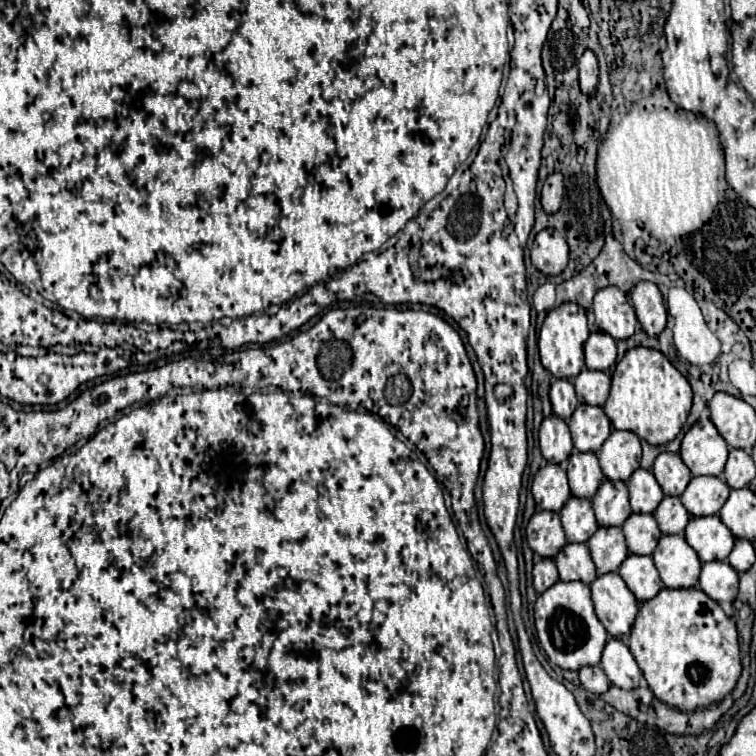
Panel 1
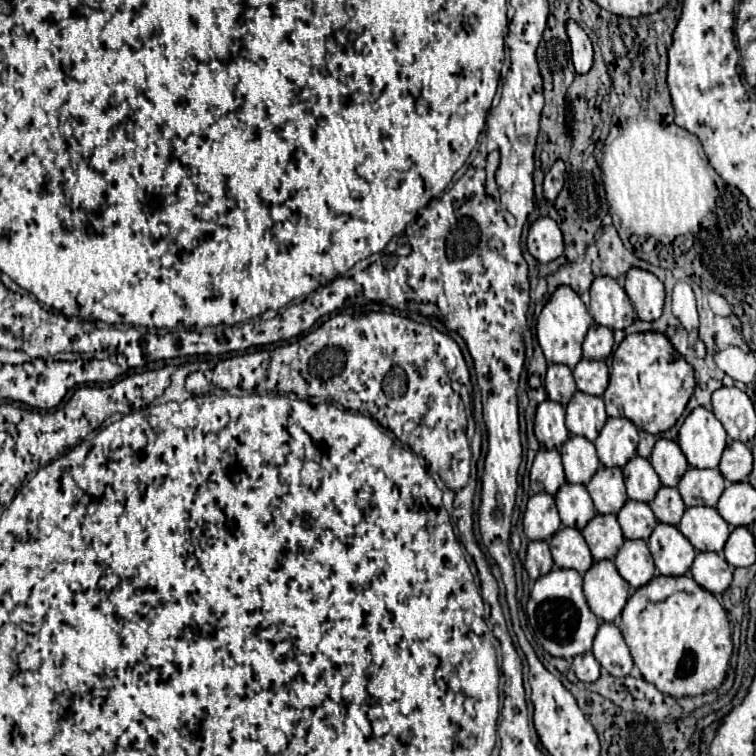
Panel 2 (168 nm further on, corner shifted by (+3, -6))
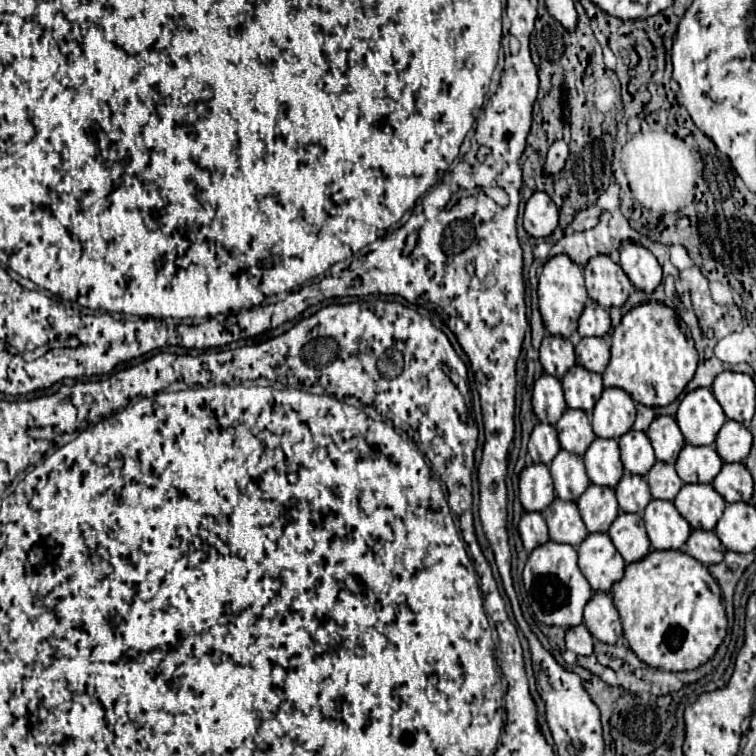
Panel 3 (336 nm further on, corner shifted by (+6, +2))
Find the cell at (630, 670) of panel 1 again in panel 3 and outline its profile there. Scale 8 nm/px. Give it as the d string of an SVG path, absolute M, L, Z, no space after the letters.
M593 592L589 604L585 606L583 622L591 630L591 634L601 642L613 644L621 638L623 628L611 592Z

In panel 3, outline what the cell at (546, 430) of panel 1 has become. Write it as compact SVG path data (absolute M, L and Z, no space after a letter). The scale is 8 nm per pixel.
M543 374L533 388L533 410L537 414L537 418L541 422L547 424L555 424L561 414L565 412L567 404L563 398L563 388L561 388L561 380L557 380L555 376Z

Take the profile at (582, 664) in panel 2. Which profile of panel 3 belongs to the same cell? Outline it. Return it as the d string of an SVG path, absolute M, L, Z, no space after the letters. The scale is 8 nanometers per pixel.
M579 624L577 628L565 630L565 644L569 650L573 650L579 656L589 656L593 652L593 636L585 628L585 624Z

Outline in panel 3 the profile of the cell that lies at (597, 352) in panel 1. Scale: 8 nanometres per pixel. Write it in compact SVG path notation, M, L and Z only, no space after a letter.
M589 300L589 304L585 306L585 310L579 316L579 336L605 336L611 328L611 320L609 320L609 312L605 308L601 308L601 304Z

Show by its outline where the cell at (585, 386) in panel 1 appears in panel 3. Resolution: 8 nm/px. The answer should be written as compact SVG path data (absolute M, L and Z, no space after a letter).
M591 336L591 338L581 338L579 344L575 346L577 362L593 372L603 372L609 364L609 346L605 338L601 336Z

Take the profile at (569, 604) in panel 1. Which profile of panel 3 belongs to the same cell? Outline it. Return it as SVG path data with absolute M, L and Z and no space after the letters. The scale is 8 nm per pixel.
M553 540L537 546L525 564L523 582L529 592L529 604L543 624L557 624L563 630L583 622L583 608L593 590L577 566L577 550L571 544L557 544Z

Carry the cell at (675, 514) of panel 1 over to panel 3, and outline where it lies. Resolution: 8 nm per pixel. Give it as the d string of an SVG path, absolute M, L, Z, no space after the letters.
M665 462L653 464L653 468L647 474L647 482L649 482L653 498L659 498L659 500L673 500L679 488L683 486L683 480L677 476L675 466Z

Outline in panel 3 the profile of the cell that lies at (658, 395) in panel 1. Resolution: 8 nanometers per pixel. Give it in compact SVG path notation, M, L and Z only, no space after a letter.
M645 302L631 308L613 330L611 362L603 372L603 386L623 388L645 406L667 406L693 378L697 360L693 338L683 332L675 310L661 302Z

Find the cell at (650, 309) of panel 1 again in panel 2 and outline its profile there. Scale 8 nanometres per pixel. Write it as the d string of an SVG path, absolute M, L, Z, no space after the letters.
M632 268L626 274L626 294L636 310L636 316L644 322L658 320L664 306L664 284L650 272Z

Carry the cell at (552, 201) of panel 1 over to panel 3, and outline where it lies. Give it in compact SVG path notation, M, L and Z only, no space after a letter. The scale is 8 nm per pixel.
M563 140L553 142L551 148L549 148L549 154L547 154L547 160L545 160L545 172L547 174L557 174L559 170L563 170L567 156L569 156L567 144Z

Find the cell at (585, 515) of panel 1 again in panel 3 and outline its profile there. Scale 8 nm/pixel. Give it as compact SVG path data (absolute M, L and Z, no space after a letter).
M559 450L549 468L553 472L555 494L563 500L577 500L589 486L589 476L585 472L583 458L577 454Z

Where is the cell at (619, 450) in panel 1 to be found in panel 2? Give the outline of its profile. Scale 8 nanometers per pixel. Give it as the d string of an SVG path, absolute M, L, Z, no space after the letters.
M608 418L594 446L604 468L624 468L636 456L638 428L626 418Z

